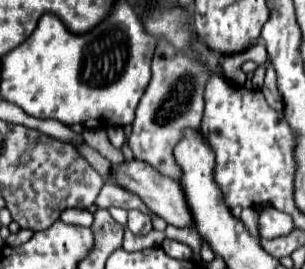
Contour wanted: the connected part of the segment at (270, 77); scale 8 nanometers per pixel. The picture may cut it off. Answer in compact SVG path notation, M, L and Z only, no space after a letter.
M270 65L269 69L266 71L264 85L261 89L268 104L277 111L283 110L283 103L279 96L277 86L276 86L276 72Z

